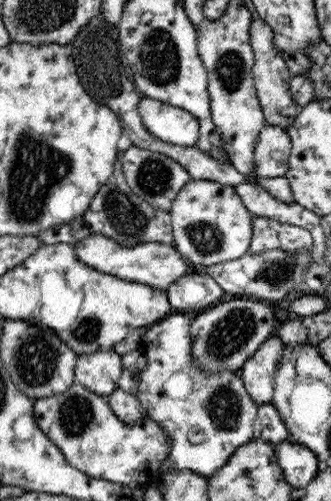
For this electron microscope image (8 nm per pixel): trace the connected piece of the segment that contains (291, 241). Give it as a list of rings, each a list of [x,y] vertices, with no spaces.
[[[252,217],[252,240],[250,253],[262,254],[267,250],[282,250],[290,255],[310,250],[312,244],[310,231],[264,217]]]

